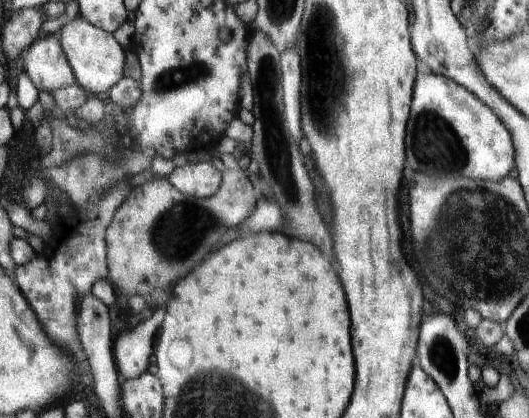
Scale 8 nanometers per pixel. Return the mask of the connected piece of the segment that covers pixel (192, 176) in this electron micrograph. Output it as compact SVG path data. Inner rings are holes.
M209 159L194 164L175 167L168 181L183 194L209 198L221 188L221 172L213 168Z

